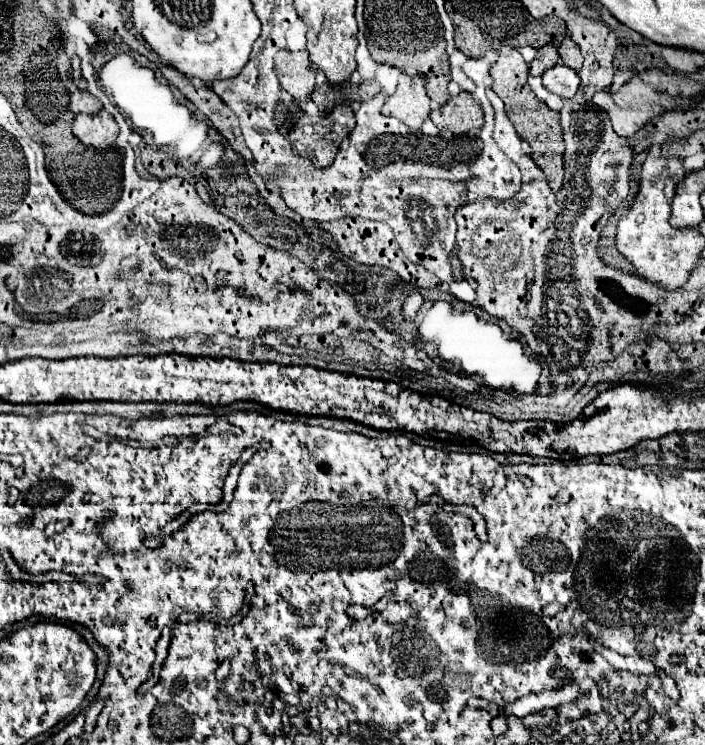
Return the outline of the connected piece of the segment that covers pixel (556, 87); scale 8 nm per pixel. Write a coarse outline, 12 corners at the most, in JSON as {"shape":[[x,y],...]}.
{"shape":[[565,64],[543,74],[543,86],[561,98],[573,98],[579,76]]}

